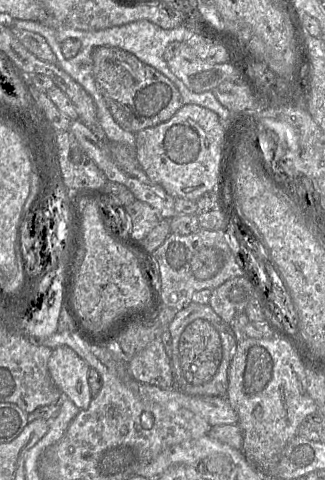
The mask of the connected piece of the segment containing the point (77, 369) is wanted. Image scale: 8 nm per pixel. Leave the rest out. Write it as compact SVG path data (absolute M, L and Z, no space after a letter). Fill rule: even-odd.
M61 345L52 349L48 372L53 383L80 410L87 410L92 400L89 370L88 363L70 347Z

